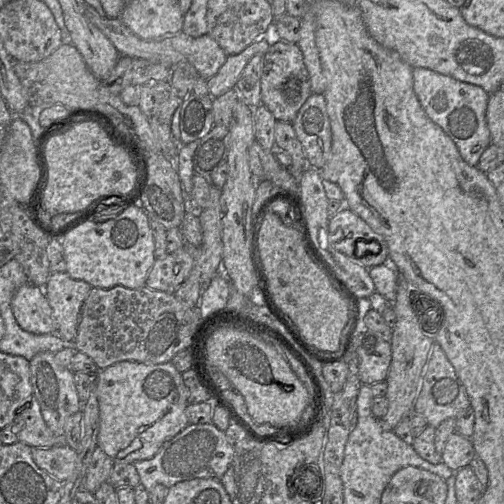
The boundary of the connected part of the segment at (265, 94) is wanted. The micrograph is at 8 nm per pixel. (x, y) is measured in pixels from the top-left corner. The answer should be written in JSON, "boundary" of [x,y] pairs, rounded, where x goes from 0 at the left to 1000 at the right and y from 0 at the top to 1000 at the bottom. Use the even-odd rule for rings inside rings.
{"boundary":[[[563,79],[540,87],[524,109],[518,151],[518,200],[550,240],[579,244],[591,220],[617,190],[615,151],[593,91]]]}

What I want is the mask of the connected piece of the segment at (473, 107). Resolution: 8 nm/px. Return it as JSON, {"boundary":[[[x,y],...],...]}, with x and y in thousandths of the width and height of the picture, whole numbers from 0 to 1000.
{"boundary":[[[835,133],[819,135],[819,177],[847,230],[901,282],[917,315],[946,331],[956,304],[974,288],[974,266],[964,242],[972,188],[946,169]]]}

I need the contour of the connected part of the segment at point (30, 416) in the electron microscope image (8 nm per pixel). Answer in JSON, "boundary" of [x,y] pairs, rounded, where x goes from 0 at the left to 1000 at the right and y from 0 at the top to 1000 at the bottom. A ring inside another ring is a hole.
{"boundary":[[[67,786],[38,813],[26,843],[36,847],[38,875],[63,889],[131,883],[129,865],[109,863],[91,843],[77,798]]]}

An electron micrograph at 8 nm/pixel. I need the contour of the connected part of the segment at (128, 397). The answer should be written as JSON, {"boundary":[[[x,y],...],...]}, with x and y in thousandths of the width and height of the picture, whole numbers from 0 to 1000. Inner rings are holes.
{"boundary":[[[242,716],[196,734],[188,746],[188,778],[196,806],[198,845],[192,885],[198,887],[226,919],[266,921],[296,913],[317,893],[319,885],[375,843],[369,823],[373,808],[373,772],[357,740],[341,718],[292,722],[268,716]]]}

